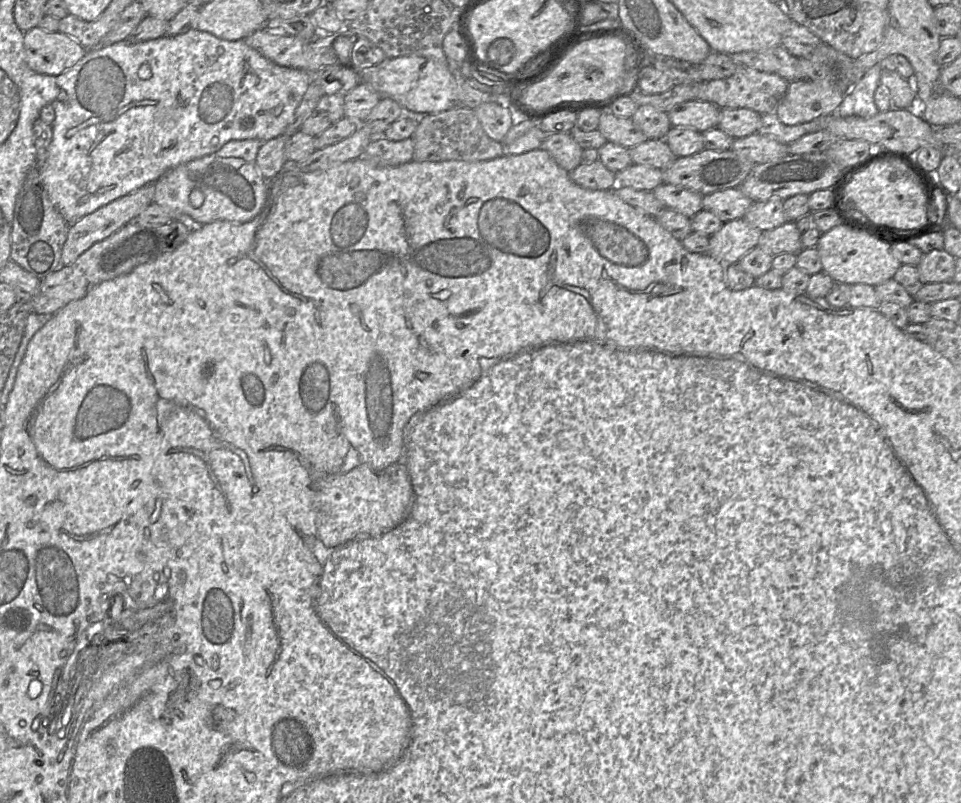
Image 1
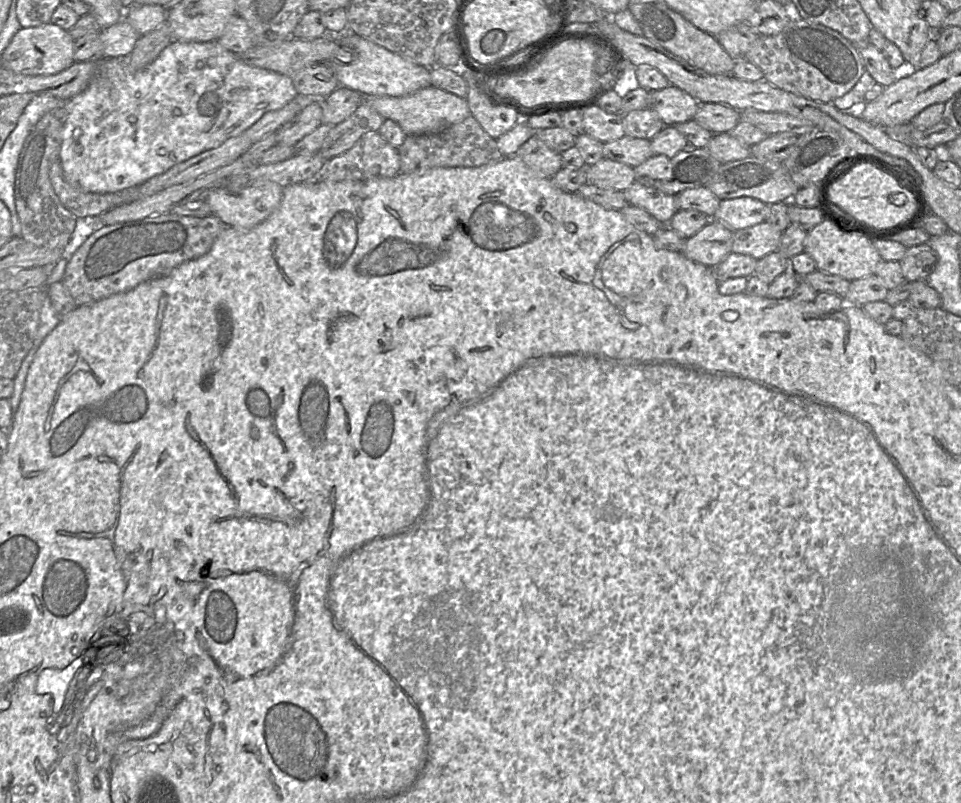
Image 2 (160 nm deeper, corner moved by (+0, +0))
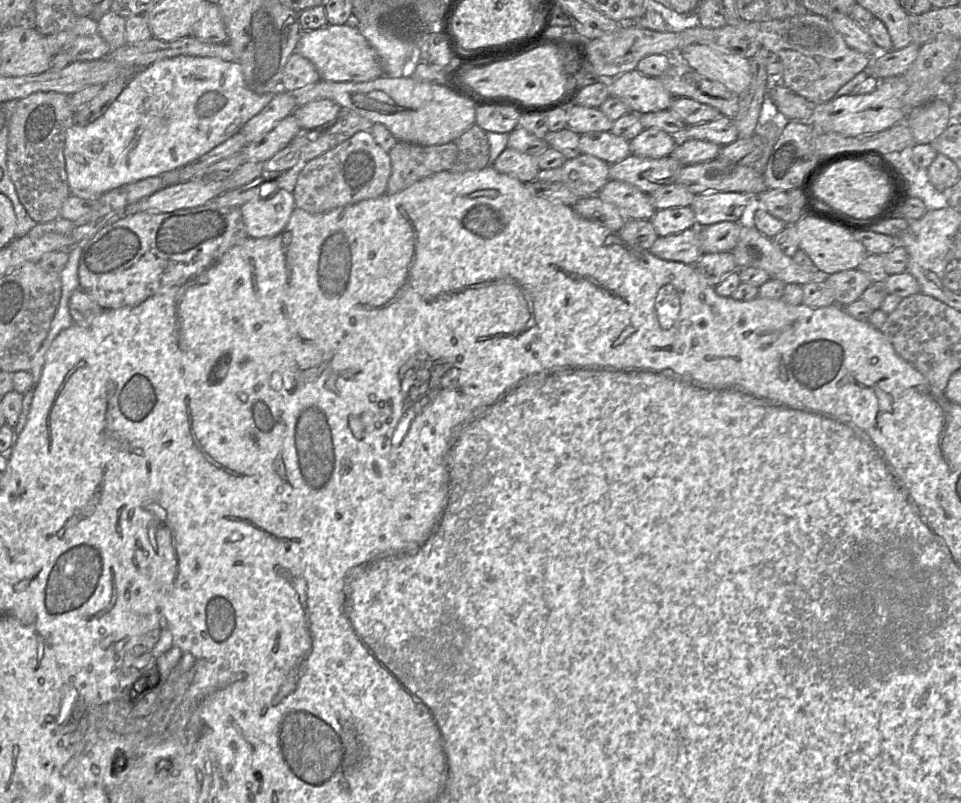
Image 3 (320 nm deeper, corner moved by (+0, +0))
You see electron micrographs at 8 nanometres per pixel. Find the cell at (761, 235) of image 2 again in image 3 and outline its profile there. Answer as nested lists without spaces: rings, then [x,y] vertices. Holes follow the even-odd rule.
[[[718,222],[700,228],[700,238],[704,254],[731,252],[736,246],[743,223]]]

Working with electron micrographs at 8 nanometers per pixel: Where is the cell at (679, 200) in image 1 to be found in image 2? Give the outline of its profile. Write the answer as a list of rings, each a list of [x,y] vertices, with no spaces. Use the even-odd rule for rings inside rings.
[[[635,181],[622,192],[628,204],[644,209],[662,224],[668,224],[679,211],[676,196],[664,194],[639,182]]]

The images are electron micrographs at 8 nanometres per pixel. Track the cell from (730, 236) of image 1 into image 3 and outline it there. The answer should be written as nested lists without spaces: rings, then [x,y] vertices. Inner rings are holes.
[[[695,226],[682,232],[659,236],[649,251],[663,260],[694,265],[704,254],[700,228]]]

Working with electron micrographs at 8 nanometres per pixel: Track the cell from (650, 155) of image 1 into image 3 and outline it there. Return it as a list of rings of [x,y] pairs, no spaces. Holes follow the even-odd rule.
[[[610,131],[589,132],[580,135],[579,148],[581,154],[592,155],[611,165],[631,155],[629,142]]]

